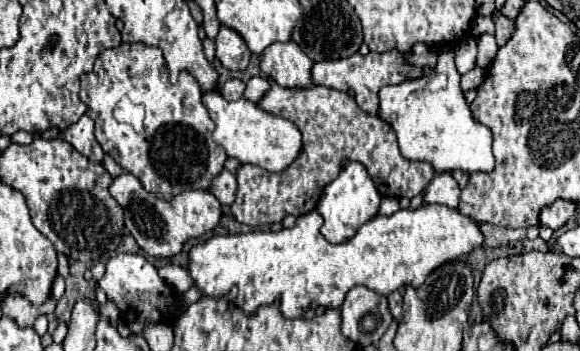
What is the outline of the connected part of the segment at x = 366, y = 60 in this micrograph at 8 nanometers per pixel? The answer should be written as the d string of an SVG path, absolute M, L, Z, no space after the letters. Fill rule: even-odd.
M396 49L390 51L390 53L368 53L368 55L354 53L352 57L338 59L338 61L314 63L314 67L312 67L310 73L312 73L312 83L314 85L324 85L324 87L340 89L340 91L354 89L356 103L360 105L360 109L364 109L370 115L378 113L378 91L380 91L380 87L384 87L384 85L396 85L396 83L402 83L406 79L422 77L422 69L416 67L416 65L404 63L402 53L398 53Z

